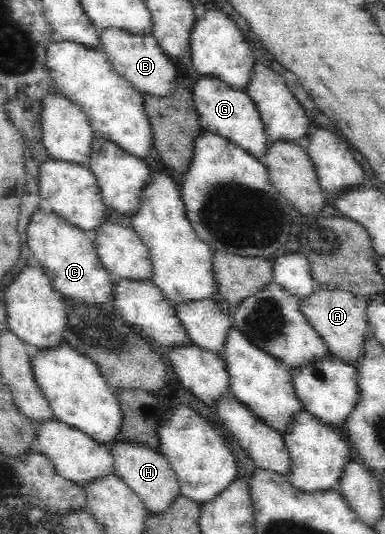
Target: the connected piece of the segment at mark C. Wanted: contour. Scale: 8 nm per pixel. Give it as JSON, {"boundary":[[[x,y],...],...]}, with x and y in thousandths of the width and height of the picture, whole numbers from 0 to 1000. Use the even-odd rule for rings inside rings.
{"boundary":[[[104,391],[83,397],[62,436],[78,478],[94,483],[99,500],[130,519],[135,536],[151,547],[223,566],[286,566],[283,543],[294,534],[294,515],[265,500],[229,434],[179,419],[143,399],[119,401]]]}

